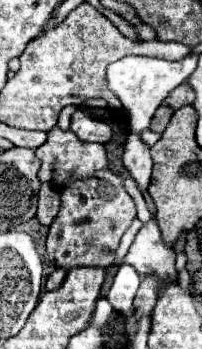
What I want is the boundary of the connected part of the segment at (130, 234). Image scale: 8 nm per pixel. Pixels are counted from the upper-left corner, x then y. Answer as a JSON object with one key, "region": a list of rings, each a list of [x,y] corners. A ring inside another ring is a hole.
{"region":[[[135,219],[133,221],[133,225],[125,231],[125,235],[123,235],[123,239],[121,239],[121,245],[119,245],[119,249],[117,249],[117,253],[115,253],[115,261],[113,261],[113,267],[119,267],[121,263],[123,263],[123,257],[125,257],[125,253],[127,253],[127,249],[129,249],[129,245],[131,245],[131,241],[135,239],[135,233],[141,229],[141,221],[139,219]]]}

